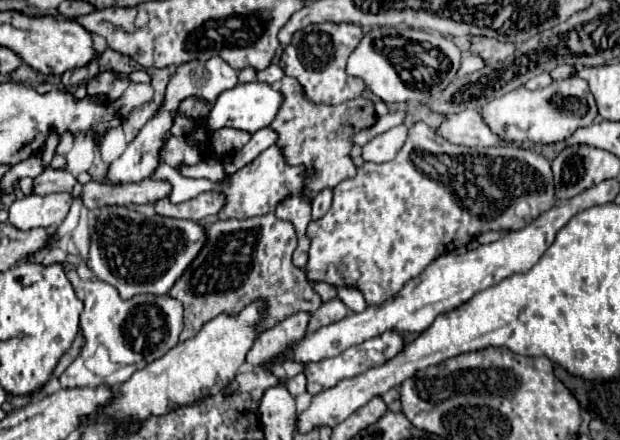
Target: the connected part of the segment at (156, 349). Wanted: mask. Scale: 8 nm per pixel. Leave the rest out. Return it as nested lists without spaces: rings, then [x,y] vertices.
[[[70,269],[66,277],[72,283],[76,297],[84,301],[82,325],[80,325],[84,335],[84,345],[80,349],[80,355],[74,359],[74,363],[60,375],[62,387],[72,389],[72,387],[100,385],[100,377],[84,367],[84,361],[92,357],[100,345],[108,351],[110,361],[120,365],[140,367],[162,357],[178,343],[178,335],[182,331],[182,305],[178,299],[170,295],[134,295],[130,299],[122,299],[116,287],[104,281],[82,281],[76,269]]]

